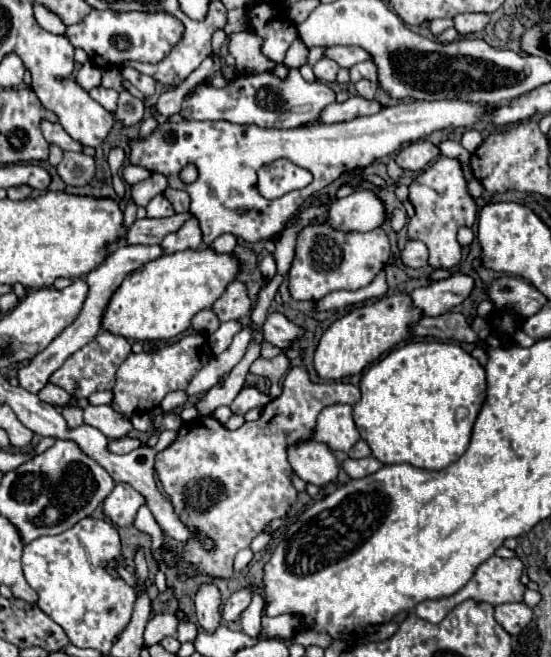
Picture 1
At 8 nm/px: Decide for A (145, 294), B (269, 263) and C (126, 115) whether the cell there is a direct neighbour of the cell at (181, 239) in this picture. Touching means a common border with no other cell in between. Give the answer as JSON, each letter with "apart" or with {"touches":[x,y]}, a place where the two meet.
{"A":{"touches":[183,250]},"B":"apart","C":"apart"}

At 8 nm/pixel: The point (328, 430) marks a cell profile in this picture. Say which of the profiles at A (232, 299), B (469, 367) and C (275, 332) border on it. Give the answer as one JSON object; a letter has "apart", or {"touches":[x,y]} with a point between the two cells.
{"A":"apart","B":{"touches":[354,423]},"C":"apart"}

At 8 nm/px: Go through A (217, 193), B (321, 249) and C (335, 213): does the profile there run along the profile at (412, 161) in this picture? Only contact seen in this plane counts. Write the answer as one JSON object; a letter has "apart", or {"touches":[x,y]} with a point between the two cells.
{"A":{"touches":[407,144]},"B":"apart","C":"apart"}

